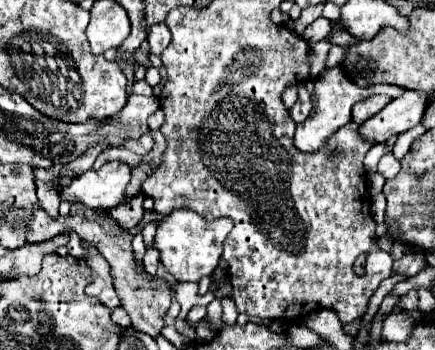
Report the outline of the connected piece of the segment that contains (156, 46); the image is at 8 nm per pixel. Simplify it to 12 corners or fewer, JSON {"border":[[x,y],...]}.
{"border":[[166,24],[150,28],[150,52],[160,56],[170,44]]}

